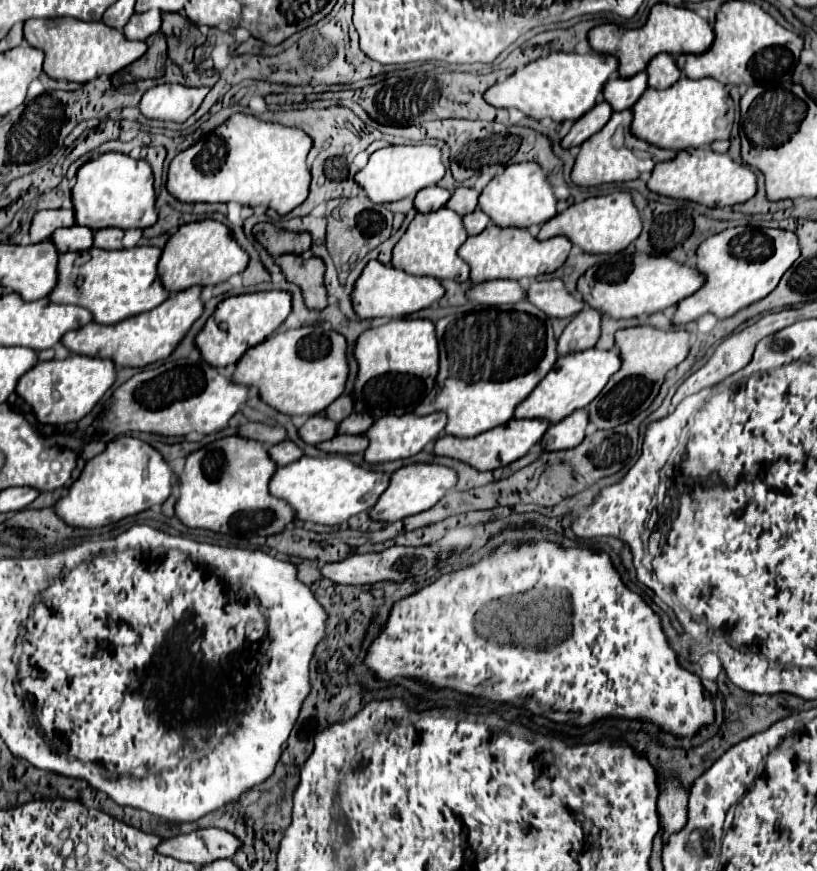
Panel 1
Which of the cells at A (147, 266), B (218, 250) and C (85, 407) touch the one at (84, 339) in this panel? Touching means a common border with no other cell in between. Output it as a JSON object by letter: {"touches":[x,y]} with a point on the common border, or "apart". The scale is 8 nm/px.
{"A":{"touches":[131,316]},"B":{"touches":[188,288]},"C":{"touches":[99,357]}}

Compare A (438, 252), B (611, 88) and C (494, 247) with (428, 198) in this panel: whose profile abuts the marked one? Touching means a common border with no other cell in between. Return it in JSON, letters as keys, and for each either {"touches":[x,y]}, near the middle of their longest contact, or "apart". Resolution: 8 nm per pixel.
{"A":{"touches":[432,210]},"B":"apart","C":"apart"}

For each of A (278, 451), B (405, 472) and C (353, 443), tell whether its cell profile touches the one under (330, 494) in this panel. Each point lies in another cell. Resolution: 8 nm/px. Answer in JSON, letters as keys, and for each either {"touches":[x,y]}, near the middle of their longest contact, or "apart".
{"A":{"touches":[291,462]},"B":{"touches":[381,494]},"C":{"touches":[334,452]}}

